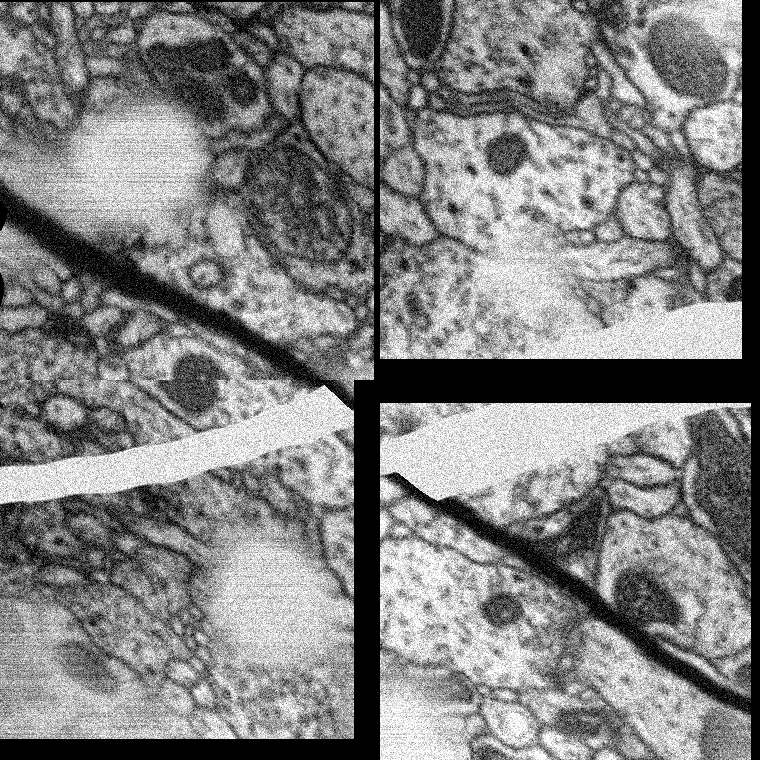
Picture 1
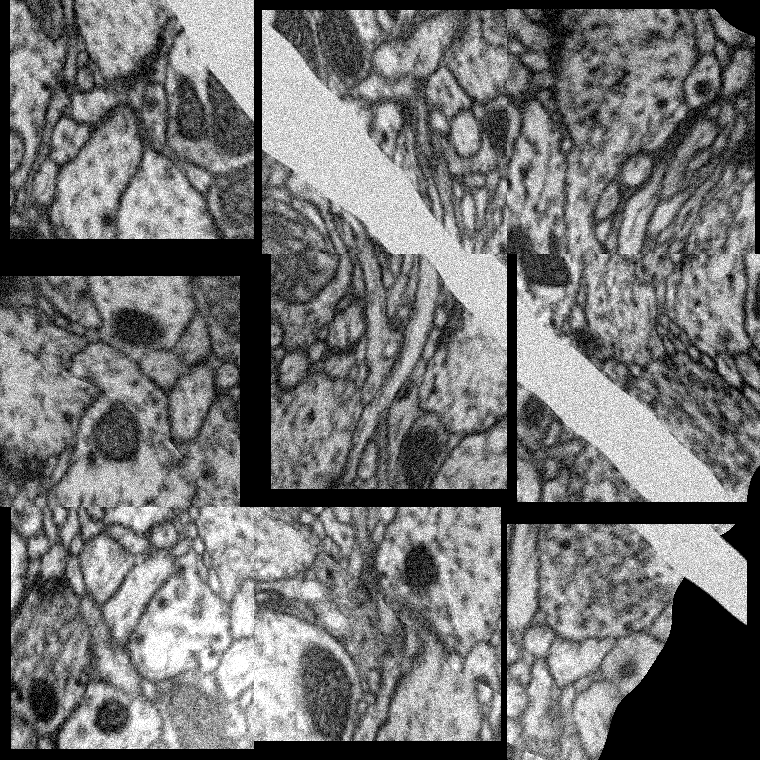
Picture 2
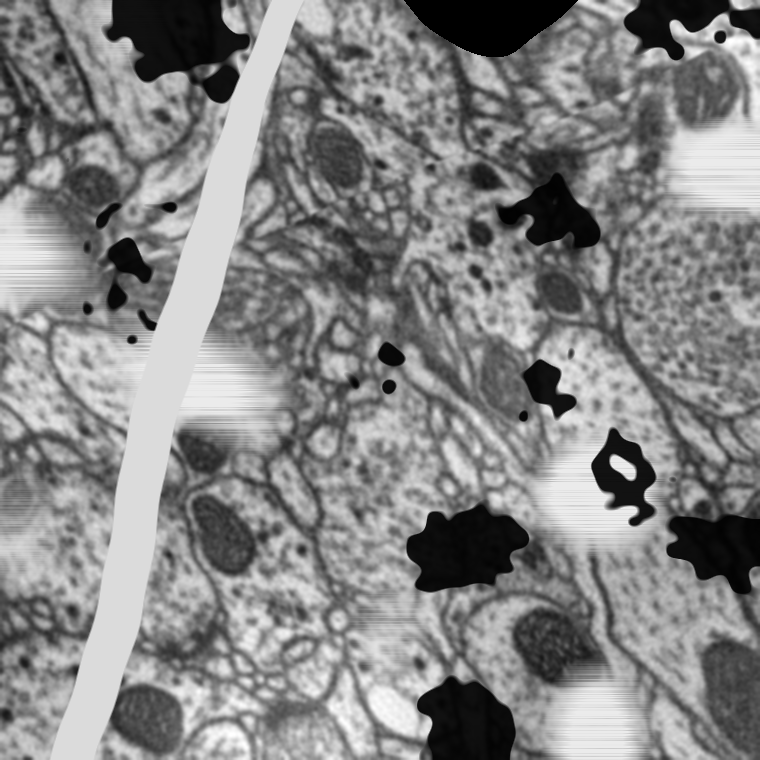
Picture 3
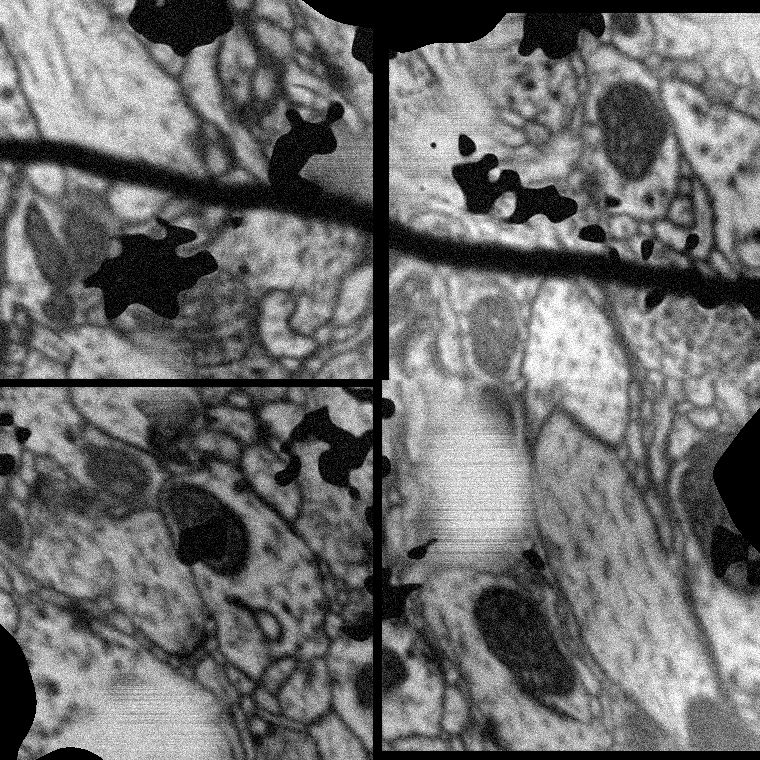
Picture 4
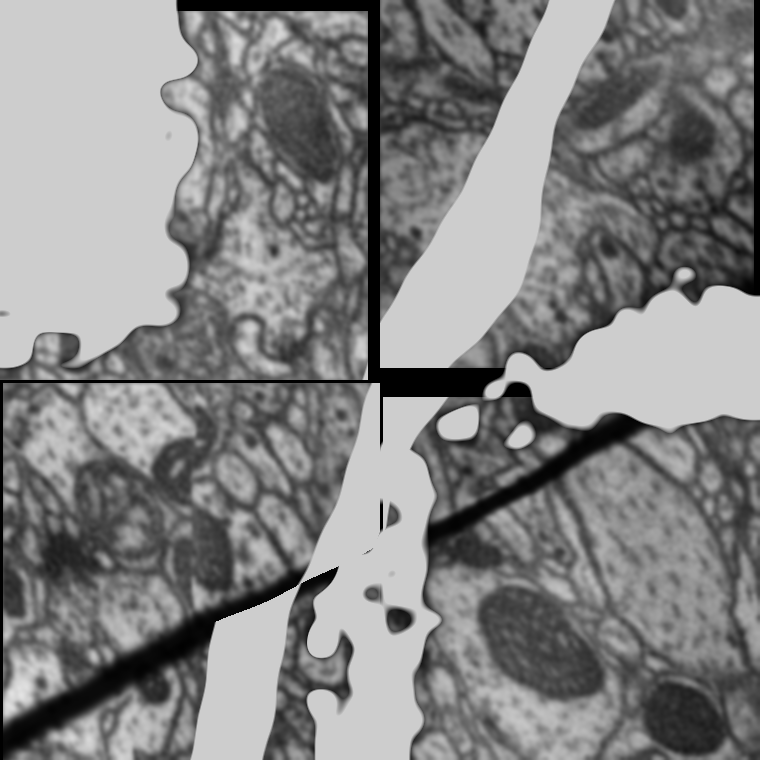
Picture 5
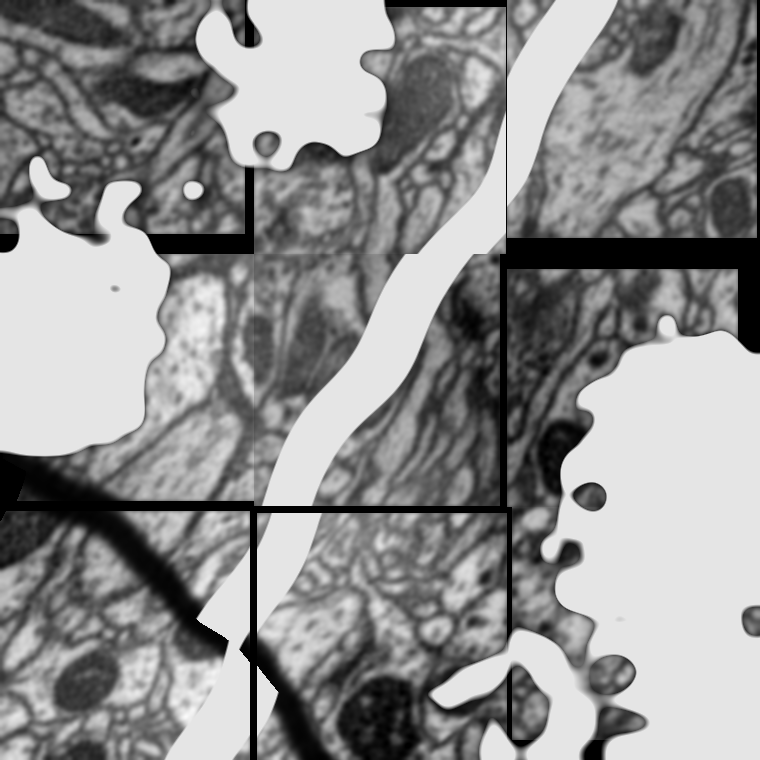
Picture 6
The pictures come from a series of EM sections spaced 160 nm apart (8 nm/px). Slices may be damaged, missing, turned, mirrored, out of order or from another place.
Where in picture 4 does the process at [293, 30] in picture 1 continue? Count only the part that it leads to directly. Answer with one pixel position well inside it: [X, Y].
[36, 417]

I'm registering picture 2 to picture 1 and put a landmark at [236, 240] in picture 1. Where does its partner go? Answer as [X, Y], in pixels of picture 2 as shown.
[334, 224]

